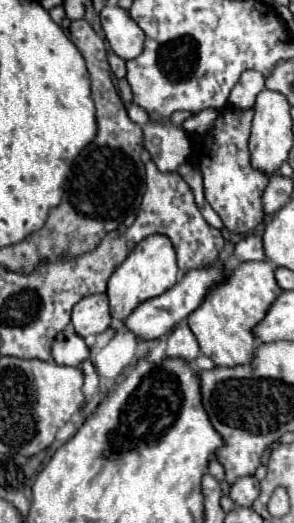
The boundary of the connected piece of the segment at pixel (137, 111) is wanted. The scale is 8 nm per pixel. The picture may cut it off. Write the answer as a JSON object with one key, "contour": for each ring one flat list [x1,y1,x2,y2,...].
{"contour":[[134,103,128,107,128,115,130,115,132,121,136,121,136,123,140,123,140,125,146,125,146,123,150,121,150,119,148,119,148,113,146,113,140,105,134,105]]}

